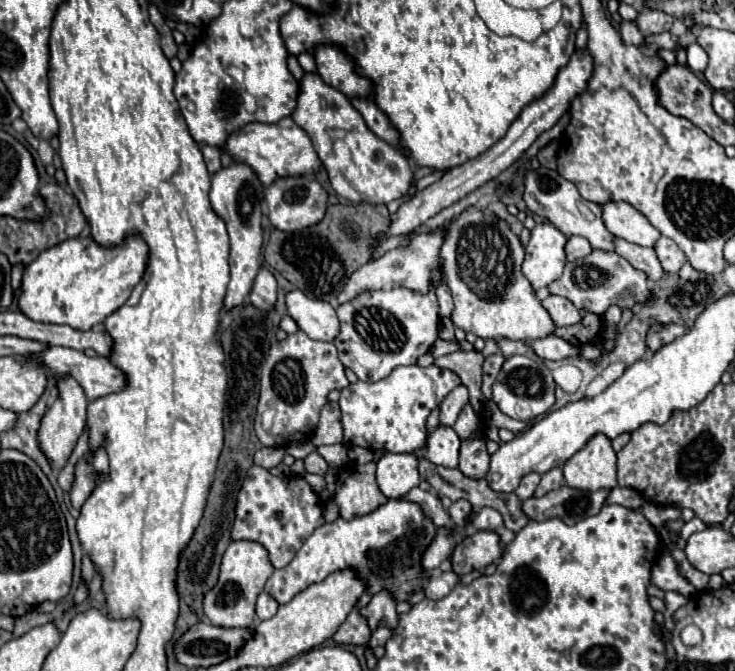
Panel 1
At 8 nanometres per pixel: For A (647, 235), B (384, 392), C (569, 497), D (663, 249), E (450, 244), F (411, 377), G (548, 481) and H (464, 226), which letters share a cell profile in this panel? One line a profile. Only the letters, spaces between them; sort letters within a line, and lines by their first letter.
A
B F
C
D
E H
G

